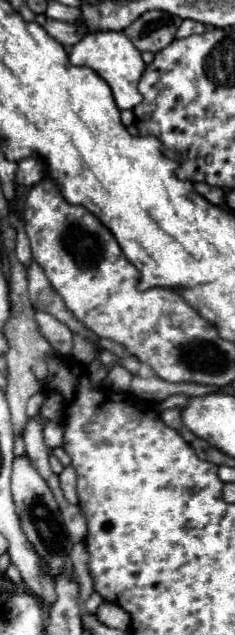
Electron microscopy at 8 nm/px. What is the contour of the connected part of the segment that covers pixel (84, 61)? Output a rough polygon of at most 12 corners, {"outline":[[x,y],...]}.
{"outline":[[123,32],[87,34],[69,50],[95,70],[119,110],[143,100],[141,52]]}

